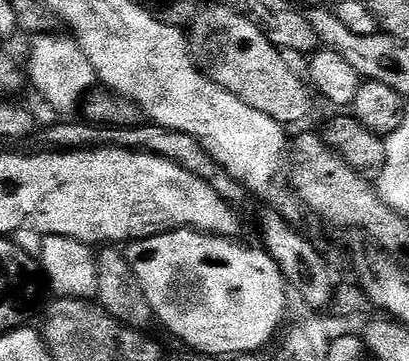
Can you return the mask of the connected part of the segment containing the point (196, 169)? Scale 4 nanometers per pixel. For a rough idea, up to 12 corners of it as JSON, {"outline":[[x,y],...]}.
{"outline":[[82,118],[44,130],[48,149],[128,148],[197,174],[235,202],[241,185],[197,138],[144,122]]}

